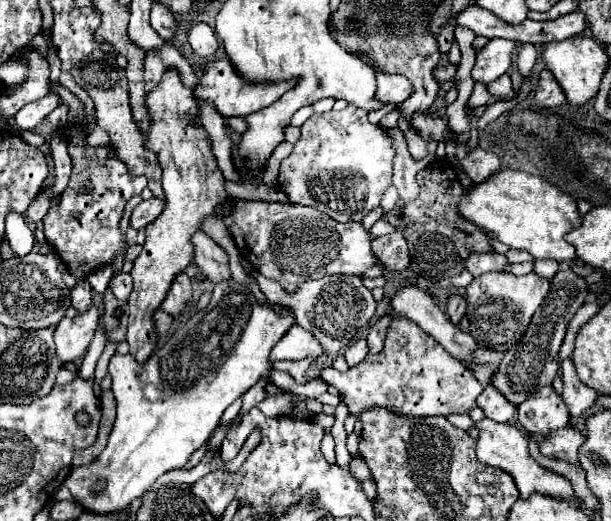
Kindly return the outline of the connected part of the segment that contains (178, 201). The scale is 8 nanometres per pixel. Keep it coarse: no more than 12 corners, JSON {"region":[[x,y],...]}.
{"region":[[169,68],[145,96],[165,210],[133,260],[129,354],[227,200],[193,90]]}

